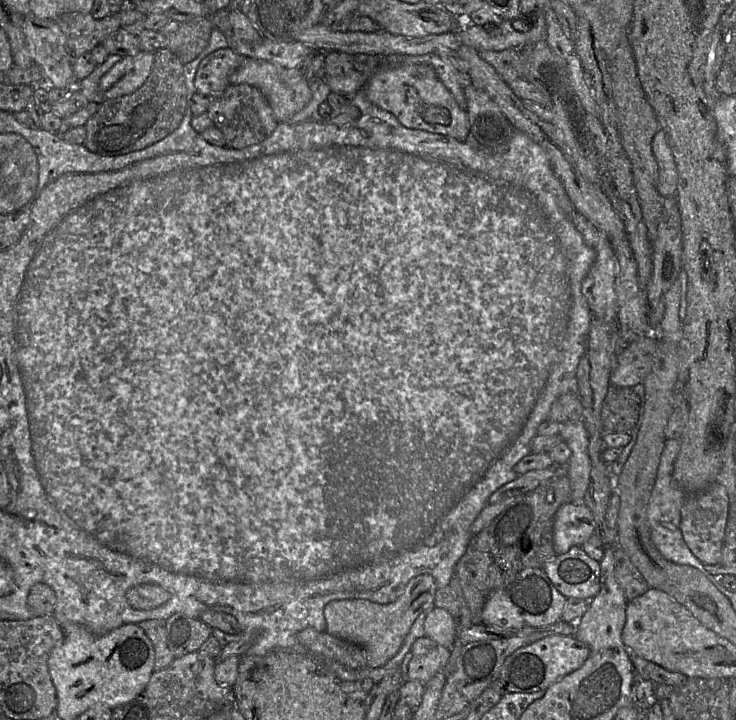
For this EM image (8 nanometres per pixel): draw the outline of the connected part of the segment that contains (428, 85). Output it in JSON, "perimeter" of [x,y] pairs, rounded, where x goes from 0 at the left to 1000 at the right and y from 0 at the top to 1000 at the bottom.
{"perimeter":[[[549,88],[519,90],[508,99],[488,128],[493,128],[508,146],[530,156],[552,178],[596,186],[622,196],[630,196],[636,189],[633,154],[594,108],[586,92]]]}

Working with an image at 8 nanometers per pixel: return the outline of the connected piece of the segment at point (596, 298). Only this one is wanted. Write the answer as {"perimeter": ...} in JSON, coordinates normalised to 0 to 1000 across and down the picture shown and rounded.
{"perimeter":[[[785,294],[780,308],[798,339],[810,347],[810,361],[789,397],[807,440],[826,449],[838,449],[840,415],[836,388],[840,375],[838,357],[825,331],[803,308]]]}

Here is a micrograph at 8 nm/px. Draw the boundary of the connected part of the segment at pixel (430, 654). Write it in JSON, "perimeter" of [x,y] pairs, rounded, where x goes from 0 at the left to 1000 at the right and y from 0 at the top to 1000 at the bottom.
{"perimeter":[[[579,882],[565,888],[558,899],[560,914],[554,922],[552,943],[579,950],[590,938],[603,931],[611,904]]]}

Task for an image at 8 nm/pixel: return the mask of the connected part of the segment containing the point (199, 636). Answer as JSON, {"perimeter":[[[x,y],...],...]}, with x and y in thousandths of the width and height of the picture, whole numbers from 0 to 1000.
{"perimeter":[[[235,853],[224,861],[228,900],[239,914],[270,904],[273,896],[288,882],[287,874],[269,858]]]}

